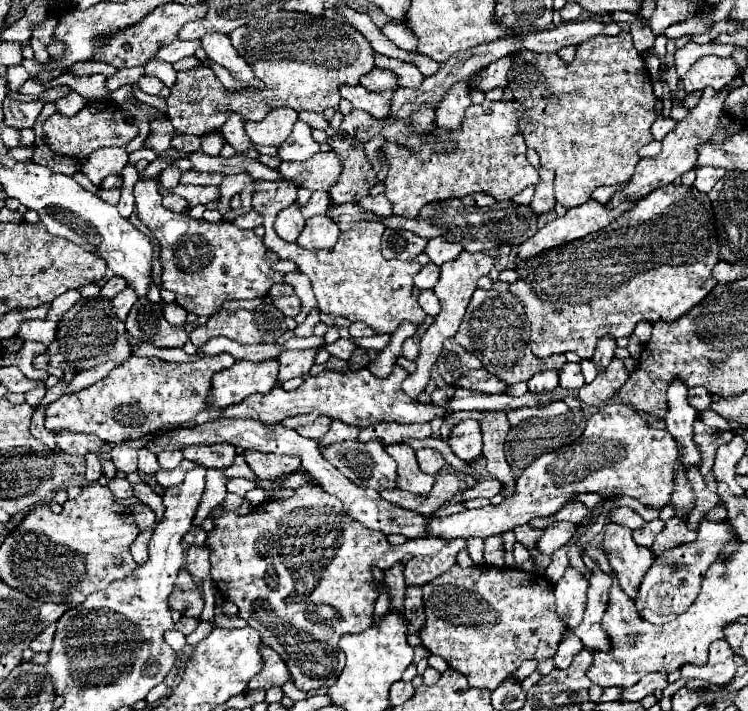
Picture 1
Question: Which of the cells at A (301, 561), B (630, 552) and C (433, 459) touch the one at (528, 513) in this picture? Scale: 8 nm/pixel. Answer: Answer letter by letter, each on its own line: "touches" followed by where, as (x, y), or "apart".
A: touches (437, 536)
B: apart
C: apart

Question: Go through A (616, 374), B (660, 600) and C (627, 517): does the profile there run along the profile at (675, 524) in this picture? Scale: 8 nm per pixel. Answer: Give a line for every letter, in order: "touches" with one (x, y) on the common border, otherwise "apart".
A: apart
B: touches (677, 545)
C: apart

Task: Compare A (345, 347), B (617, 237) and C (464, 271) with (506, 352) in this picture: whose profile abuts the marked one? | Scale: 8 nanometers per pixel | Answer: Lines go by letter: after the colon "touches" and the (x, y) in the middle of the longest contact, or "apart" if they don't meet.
A: apart
B: touches (530, 329)
C: touches (464, 313)

